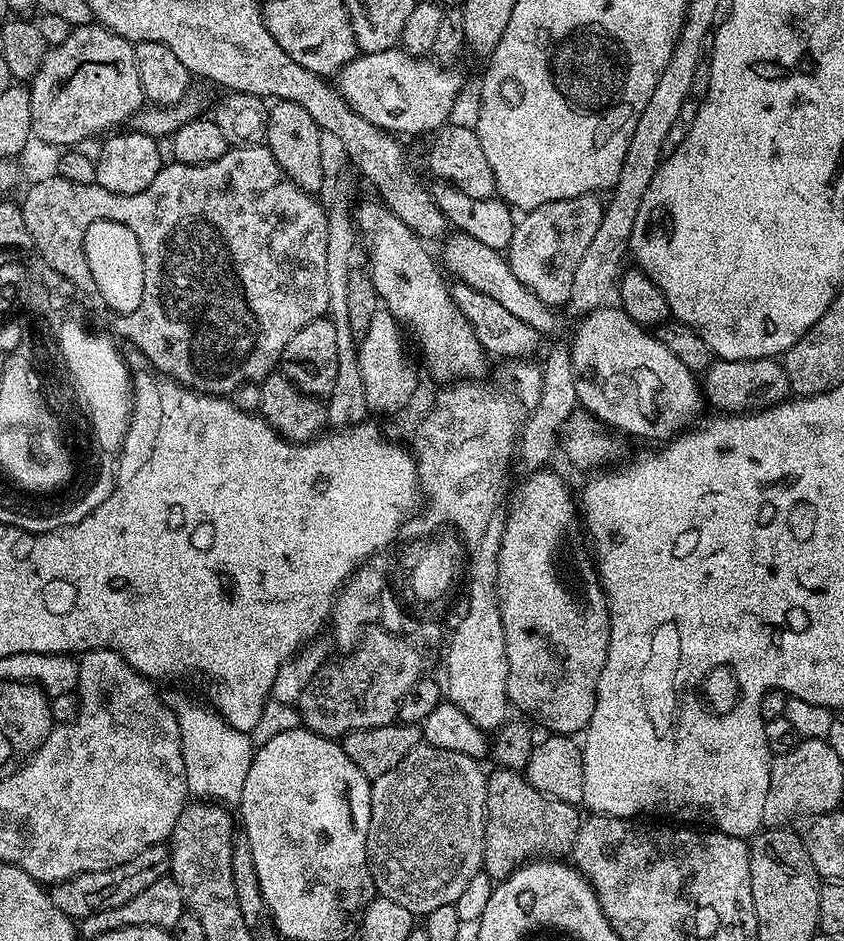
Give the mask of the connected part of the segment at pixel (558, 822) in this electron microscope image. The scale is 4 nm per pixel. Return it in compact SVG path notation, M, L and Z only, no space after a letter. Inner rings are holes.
M499 766L493 769L493 772L487 773L486 782L484 873L494 882L499 882L533 860L567 857L580 829L581 809L542 794L530 786L523 772Z

